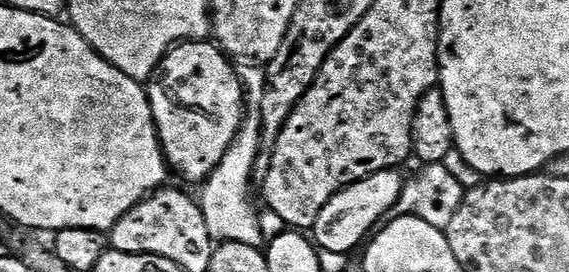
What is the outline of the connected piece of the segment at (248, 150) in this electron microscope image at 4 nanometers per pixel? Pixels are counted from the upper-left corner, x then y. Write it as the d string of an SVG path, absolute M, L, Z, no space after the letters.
M247 63L241 69L241 85L245 91L245 121L238 131L232 145L223 155L219 166L202 184L199 204L203 211L204 223L210 238L215 243L239 242L248 246L262 248L265 243L261 223L254 207L249 204L249 195L253 187L254 164L261 149L262 101L265 86L265 71L258 64Z

